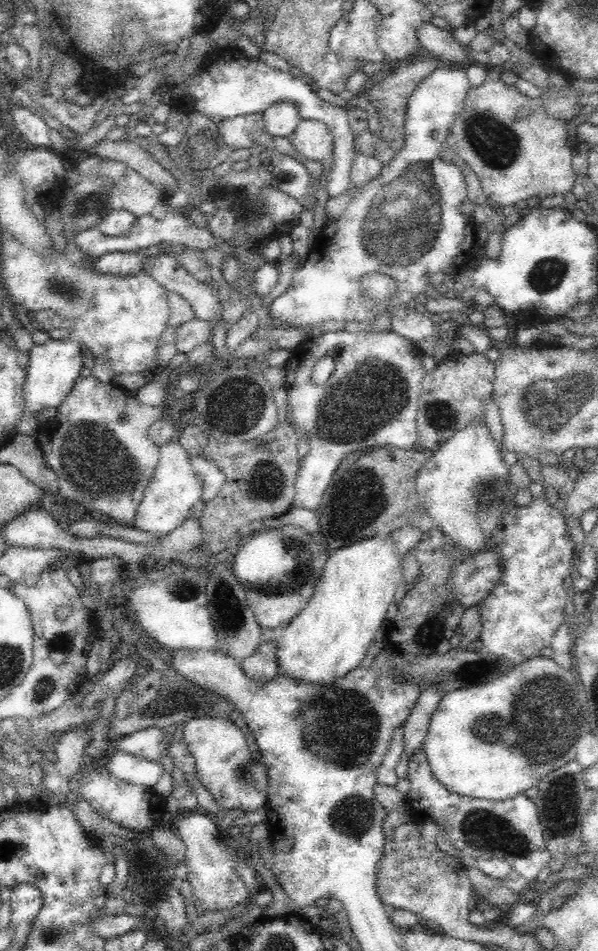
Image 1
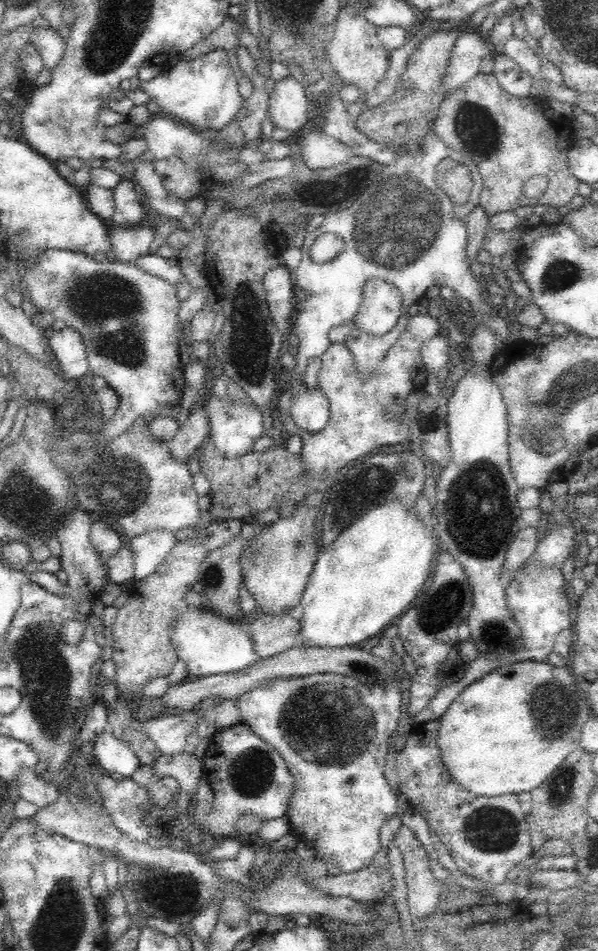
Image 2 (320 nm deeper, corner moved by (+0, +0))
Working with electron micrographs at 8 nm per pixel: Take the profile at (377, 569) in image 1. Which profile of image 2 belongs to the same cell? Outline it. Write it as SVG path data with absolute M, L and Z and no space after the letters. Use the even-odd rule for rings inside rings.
M388 502L388 504L382 504L378 508L372 508L368 510L366 514L362 514L354 524L350 524L346 530L343 530L334 540L331 547L324 547L324 550L318 552L317 559L313 568L313 572L309 582L301 597L299 607L299 644L304 647L354 647L358 646L360 642L368 640L382 632L392 618L401 616L401 614L407 610L407 608L415 603L427 586L432 573L432 550L434 550L434 536L430 534L428 530L428 522L422 522L421 518L417 515L416 510L411 512L404 504L400 502Z

